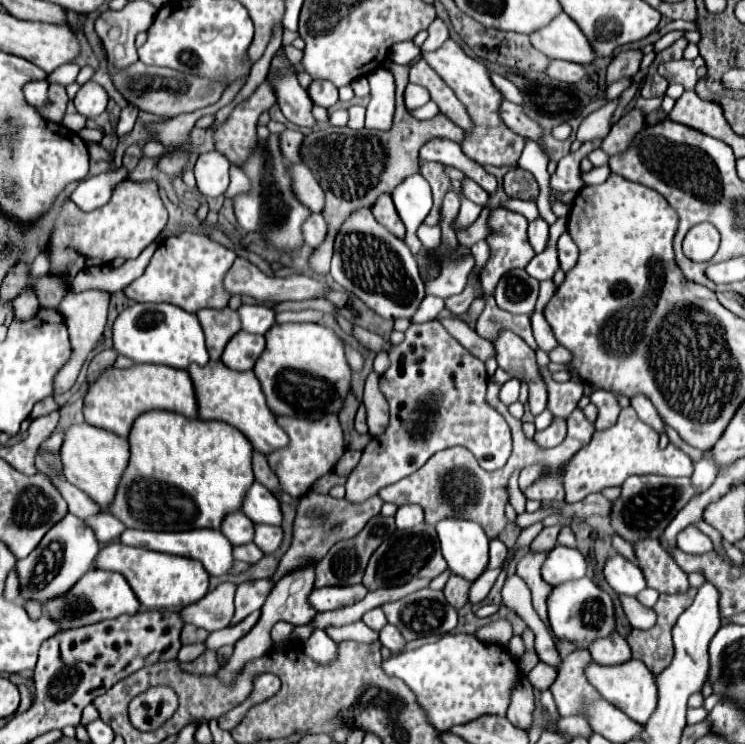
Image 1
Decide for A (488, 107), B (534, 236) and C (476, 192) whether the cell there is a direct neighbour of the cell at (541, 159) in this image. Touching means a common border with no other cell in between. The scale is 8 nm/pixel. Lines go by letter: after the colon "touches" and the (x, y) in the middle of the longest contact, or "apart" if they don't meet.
A: touches (521, 152)
B: touches (545, 220)
C: apart

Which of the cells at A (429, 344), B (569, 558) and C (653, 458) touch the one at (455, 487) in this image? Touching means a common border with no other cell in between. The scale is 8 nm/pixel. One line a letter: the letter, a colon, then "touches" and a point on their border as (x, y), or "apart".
A: touches (467, 447)
B: apart
C: touches (577, 451)

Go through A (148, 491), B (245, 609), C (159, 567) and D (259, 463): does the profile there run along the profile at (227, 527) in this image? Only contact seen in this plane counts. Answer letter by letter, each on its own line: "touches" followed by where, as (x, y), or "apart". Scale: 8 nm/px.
A: touches (226, 515)
B: apart
C: apart
D: apart

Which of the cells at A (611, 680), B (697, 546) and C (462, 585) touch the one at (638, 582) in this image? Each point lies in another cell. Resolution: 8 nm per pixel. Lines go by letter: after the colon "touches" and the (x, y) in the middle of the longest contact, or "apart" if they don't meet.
A: apart
B: apart
C: apart

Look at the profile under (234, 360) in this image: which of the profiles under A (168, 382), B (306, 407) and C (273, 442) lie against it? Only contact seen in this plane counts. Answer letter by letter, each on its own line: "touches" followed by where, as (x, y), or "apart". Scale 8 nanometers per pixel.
A: apart
B: touches (260, 352)
C: touches (233, 368)

